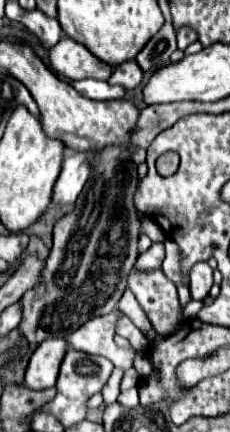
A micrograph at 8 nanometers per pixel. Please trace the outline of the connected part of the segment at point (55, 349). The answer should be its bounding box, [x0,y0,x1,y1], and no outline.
[25,338,67,390]

